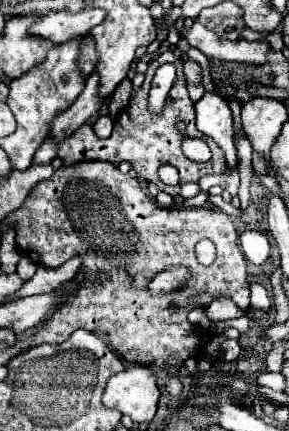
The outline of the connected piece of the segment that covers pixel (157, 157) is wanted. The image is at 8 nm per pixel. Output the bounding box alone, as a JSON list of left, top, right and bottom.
[57,52,225,196]

